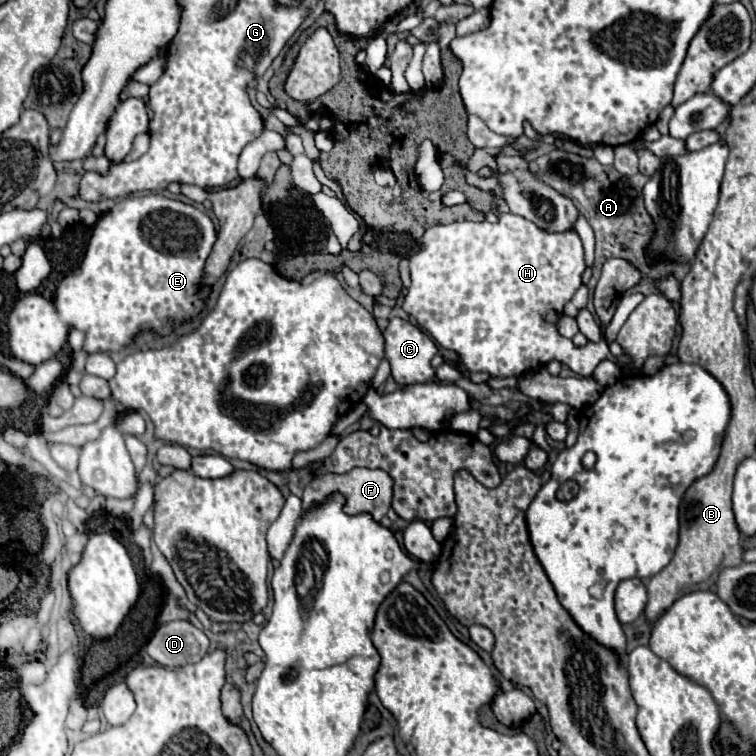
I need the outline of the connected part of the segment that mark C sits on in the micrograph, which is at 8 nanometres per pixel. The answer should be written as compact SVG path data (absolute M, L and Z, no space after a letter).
M390 318L390 324L382 332L382 336L384 336L386 360L392 366L392 378L396 380L396 384L408 386L408 384L418 384L418 382L430 382L434 378L436 370L432 368L430 360L438 352L438 348L426 332L422 332L418 326L406 322L402 318Z

